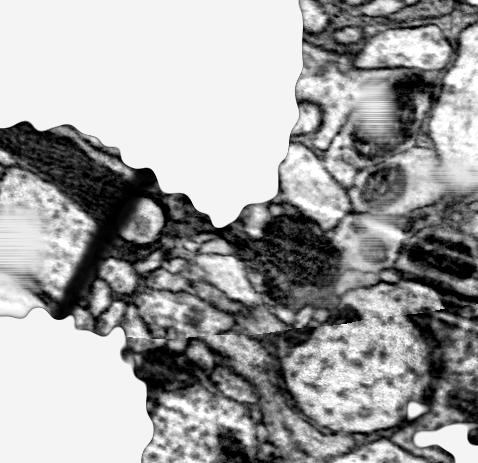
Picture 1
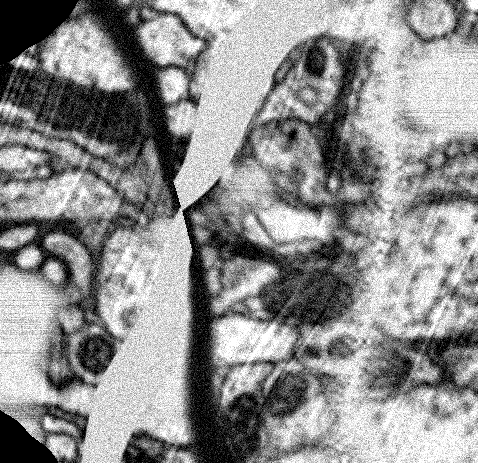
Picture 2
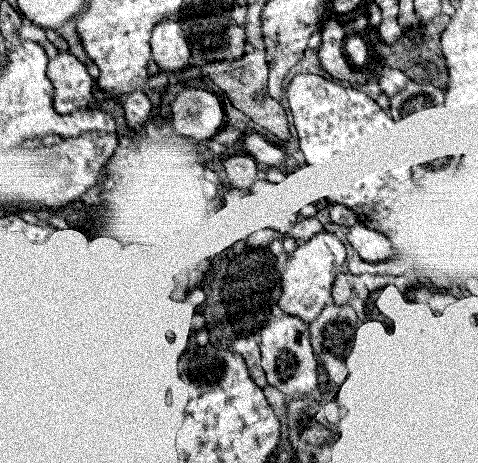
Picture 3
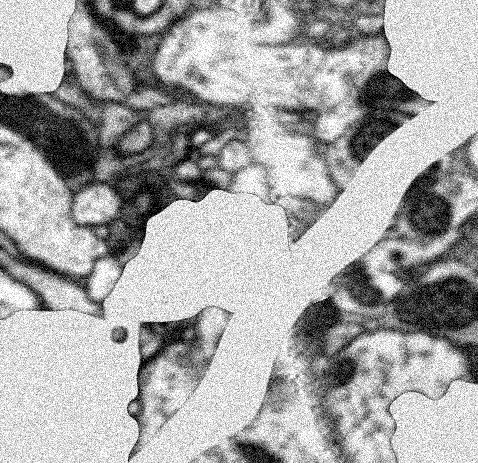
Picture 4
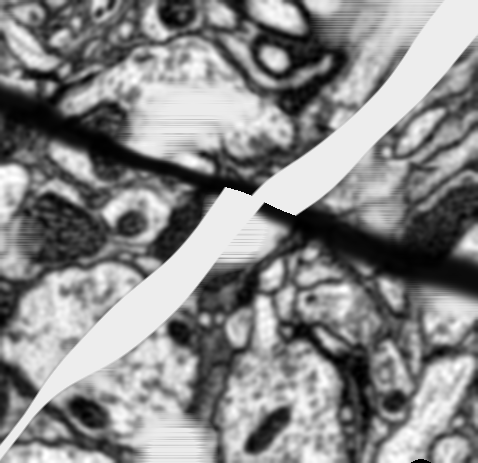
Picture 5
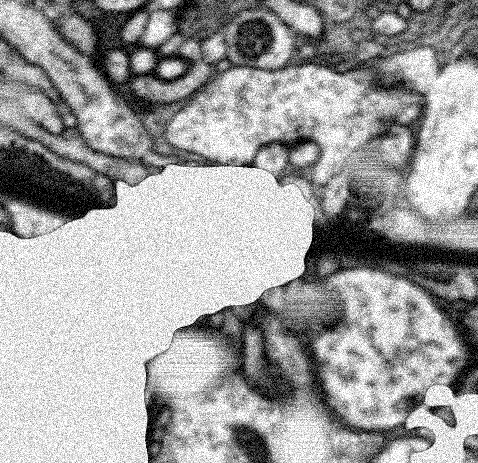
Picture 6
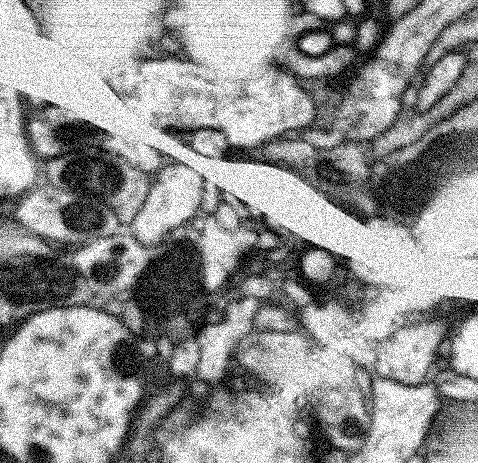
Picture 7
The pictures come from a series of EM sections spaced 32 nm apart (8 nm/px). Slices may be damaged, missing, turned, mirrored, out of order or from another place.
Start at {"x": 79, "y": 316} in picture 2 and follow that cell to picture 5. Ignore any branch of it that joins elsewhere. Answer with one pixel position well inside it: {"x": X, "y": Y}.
{"x": 222, "y": 15}

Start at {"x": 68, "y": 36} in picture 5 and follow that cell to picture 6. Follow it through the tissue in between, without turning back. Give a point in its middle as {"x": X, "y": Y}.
{"x": 392, "y": 25}

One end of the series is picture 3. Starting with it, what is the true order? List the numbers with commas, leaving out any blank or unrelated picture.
3, 1, 2, 6, 7, 4, 5

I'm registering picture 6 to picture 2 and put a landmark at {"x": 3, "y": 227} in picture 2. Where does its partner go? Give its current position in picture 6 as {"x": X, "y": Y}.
{"x": 97, "y": 63}

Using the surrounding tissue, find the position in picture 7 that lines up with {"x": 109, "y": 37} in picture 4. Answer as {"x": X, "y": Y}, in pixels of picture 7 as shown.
{"x": 357, "y": 70}

